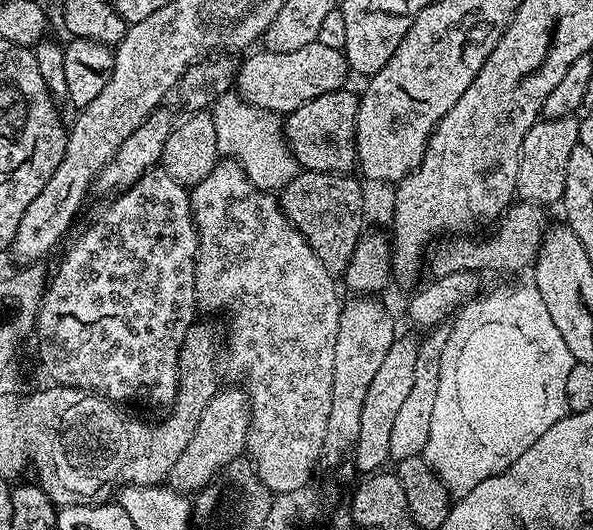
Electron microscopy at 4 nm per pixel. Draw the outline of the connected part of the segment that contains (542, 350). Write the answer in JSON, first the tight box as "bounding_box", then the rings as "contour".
{"bounding_box":[420,287,576,499],"contour":[[[527,287],[488,293],[462,306],[450,325],[450,338],[440,359],[440,387],[436,387],[428,441],[420,454],[454,499],[463,497],[472,487],[484,483],[484,479],[492,479],[492,475],[512,467],[552,423],[568,412],[564,382],[576,362],[572,351],[568,351],[568,343],[556,331],[540,291]]]}

